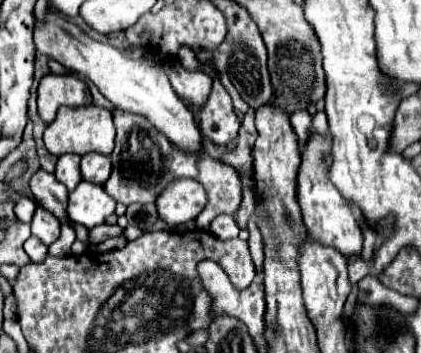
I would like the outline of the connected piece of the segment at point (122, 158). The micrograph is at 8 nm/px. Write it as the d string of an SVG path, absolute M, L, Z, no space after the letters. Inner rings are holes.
M121 109L115 111L113 115L115 127L117 127L117 137L115 137L115 149L109 155L113 161L113 171L111 177L107 179L107 183L103 185L103 189L117 201L123 205L131 205L131 203L153 203L157 199L157 195L169 185L171 179L175 177L193 177L197 175L197 165L193 161L191 155L183 155L173 143L167 141L167 137L163 137L161 133L157 133L147 119L139 117L139 115L131 115L125 113ZM137 137L141 139L139 143L143 143L143 139L151 139L151 155L147 155L145 159L139 159L141 153L131 153L131 139Z

